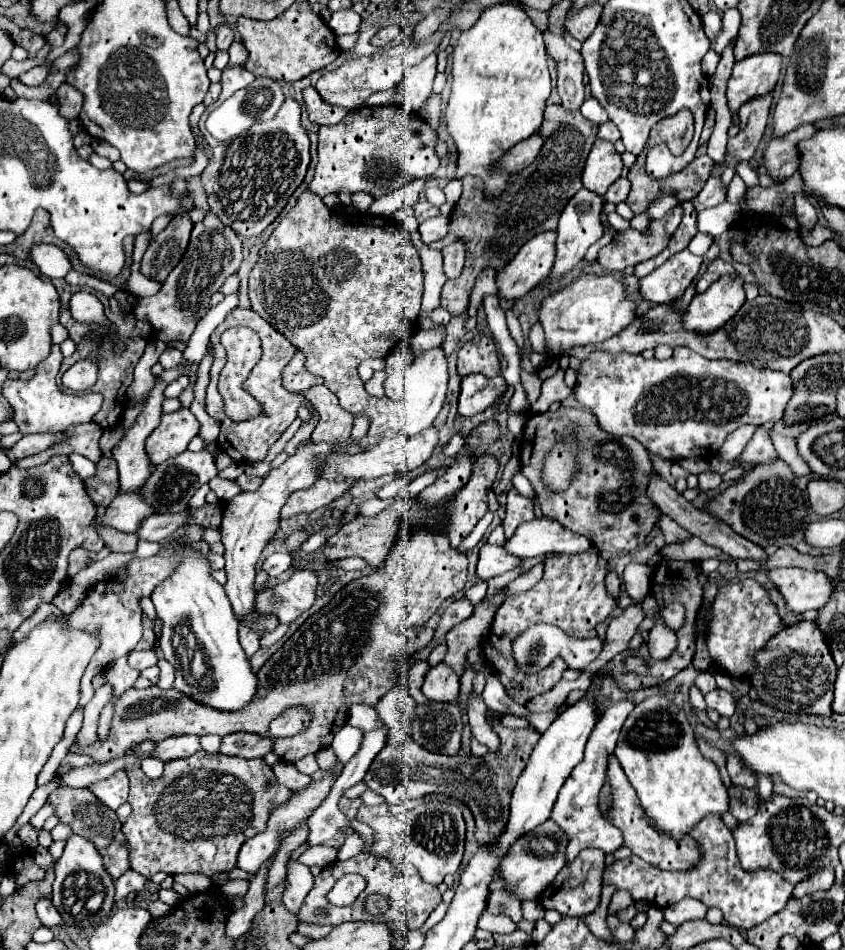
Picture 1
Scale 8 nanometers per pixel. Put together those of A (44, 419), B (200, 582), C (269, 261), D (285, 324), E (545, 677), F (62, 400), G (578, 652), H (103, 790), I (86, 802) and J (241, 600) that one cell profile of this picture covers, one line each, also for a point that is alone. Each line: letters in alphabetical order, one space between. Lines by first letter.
A F
B
C D
E
G
H
I
J

